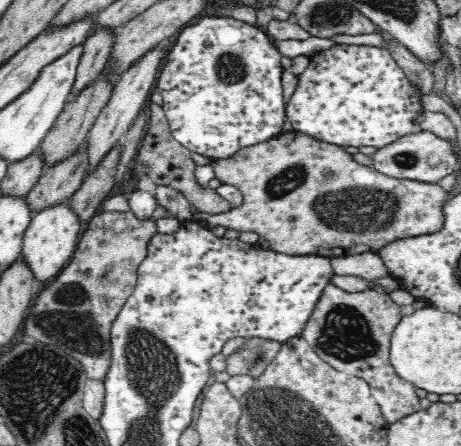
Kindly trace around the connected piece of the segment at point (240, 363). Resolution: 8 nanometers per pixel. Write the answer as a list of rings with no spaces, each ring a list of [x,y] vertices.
[[[245,338],[242,346],[226,356],[224,371],[230,376],[250,375],[255,379],[264,374],[266,367],[276,358],[282,342],[269,338]]]

